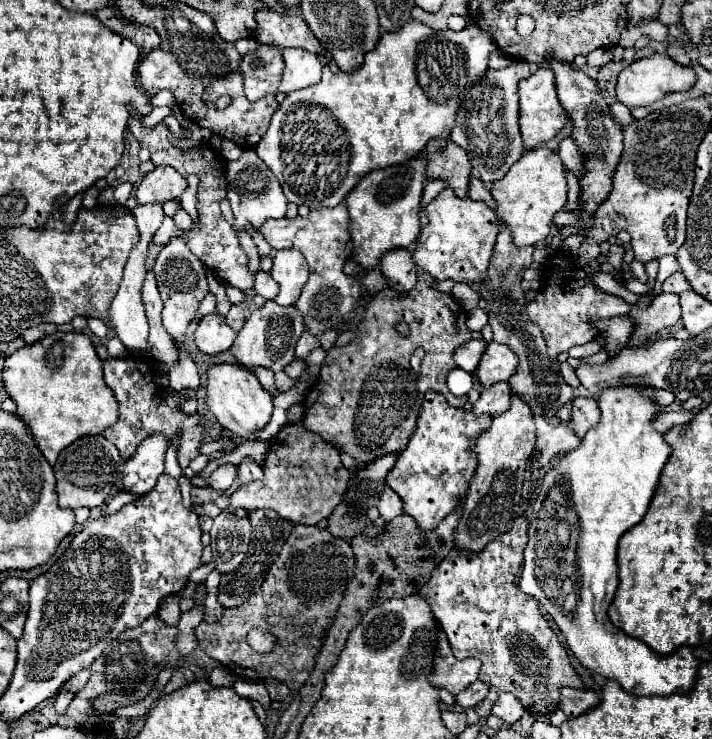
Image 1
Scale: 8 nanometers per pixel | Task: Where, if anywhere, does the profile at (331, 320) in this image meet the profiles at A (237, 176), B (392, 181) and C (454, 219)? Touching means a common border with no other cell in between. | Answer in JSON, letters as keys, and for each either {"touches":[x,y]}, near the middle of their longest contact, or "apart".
{"A":{"touches":[270,218]},"B":{"touches":[348,227]},"C":"apart"}

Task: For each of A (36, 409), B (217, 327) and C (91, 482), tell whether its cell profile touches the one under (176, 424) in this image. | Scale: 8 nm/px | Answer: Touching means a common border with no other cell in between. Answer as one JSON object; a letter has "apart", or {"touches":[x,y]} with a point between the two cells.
{"A":{"touches":[114,396]},"B":"apart","C":{"touches":[114,446]}}

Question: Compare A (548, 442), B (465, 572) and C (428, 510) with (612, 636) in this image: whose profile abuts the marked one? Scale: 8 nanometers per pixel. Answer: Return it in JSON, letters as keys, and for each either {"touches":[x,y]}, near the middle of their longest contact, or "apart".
{"A":{"touches":[564,453]},"B":{"touches":[522,565]},"C":"apart"}

